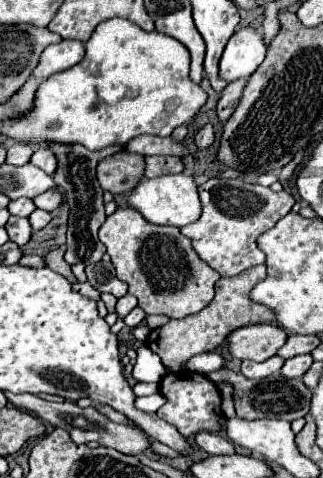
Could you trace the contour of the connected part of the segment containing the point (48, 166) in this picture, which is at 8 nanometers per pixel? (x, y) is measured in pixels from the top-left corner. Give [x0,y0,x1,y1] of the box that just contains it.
[29,147,57,175]

